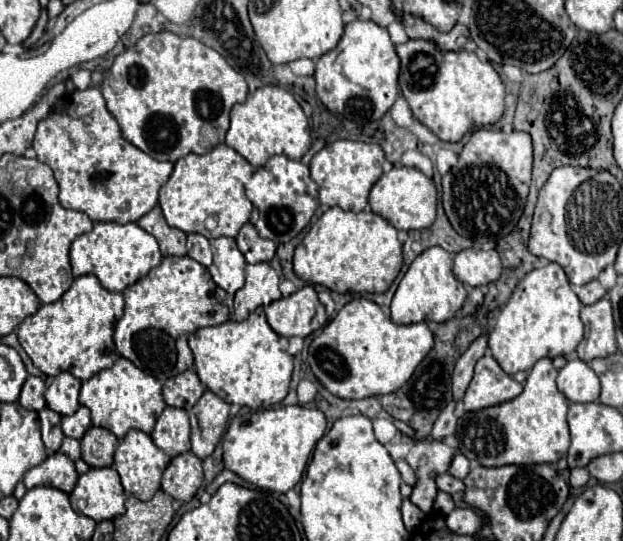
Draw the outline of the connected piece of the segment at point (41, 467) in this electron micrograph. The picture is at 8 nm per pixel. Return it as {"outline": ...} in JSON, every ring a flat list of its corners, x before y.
{"outline":[[57,452,53,456,49,456,47,460,43,460,41,464,33,466,23,482,27,488,35,488,35,486,53,486,59,488,63,492,71,492,75,488,77,482,77,472,75,472,75,464,69,456]]}

